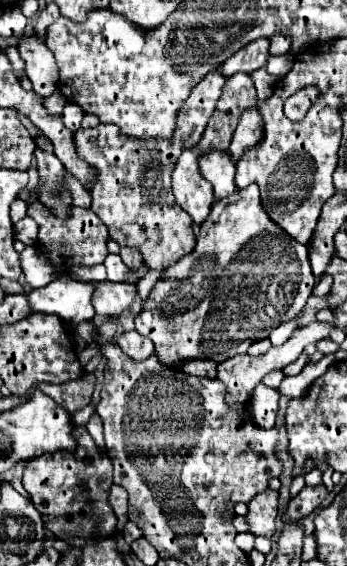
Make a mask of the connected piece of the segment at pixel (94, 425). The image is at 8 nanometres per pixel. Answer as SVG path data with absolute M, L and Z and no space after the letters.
M94 414L94 416L90 418L90 422L88 422L86 428L88 428L90 436L94 438L98 450L106 450L106 446L104 446L104 438L102 438L102 422L100 422L100 416L98 416L98 414Z

